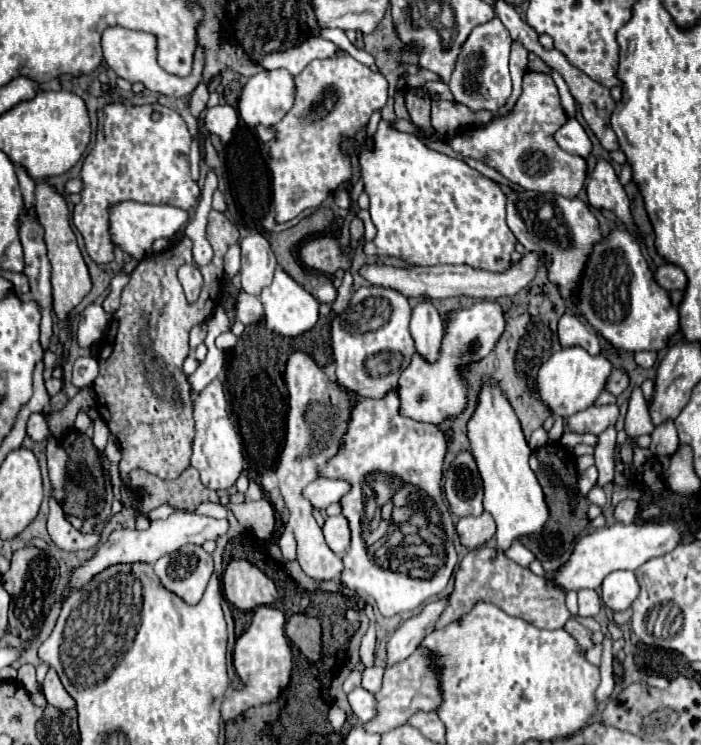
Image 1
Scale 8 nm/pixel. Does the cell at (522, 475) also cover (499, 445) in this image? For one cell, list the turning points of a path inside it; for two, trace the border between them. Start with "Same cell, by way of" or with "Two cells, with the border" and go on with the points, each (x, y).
Same cell, by way of (512, 459)

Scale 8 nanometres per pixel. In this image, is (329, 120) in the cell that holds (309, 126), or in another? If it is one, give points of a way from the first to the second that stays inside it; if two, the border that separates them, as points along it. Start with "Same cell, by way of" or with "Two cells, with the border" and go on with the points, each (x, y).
Same cell, by way of (317, 127)

